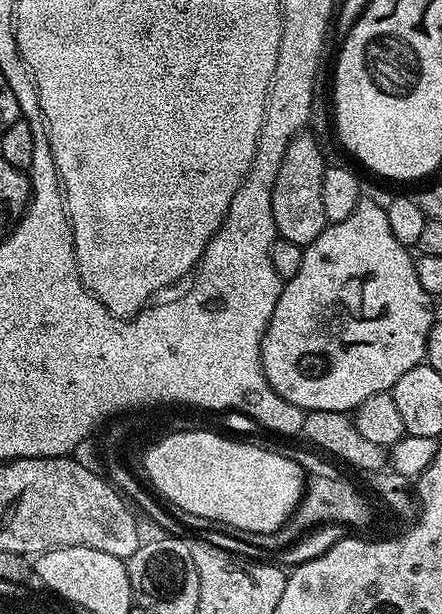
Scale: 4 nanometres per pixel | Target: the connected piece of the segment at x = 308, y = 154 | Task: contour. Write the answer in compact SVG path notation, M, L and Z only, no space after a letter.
M301 132L290 140L282 156L282 166L278 168L278 180L274 180L272 193L276 233L290 244L306 247L318 240L320 233L330 225L322 204L322 176L325 169L324 154L308 132Z

